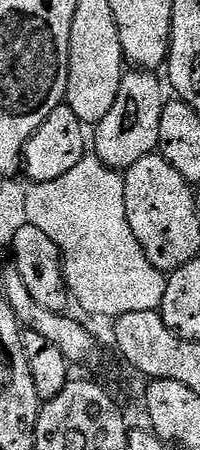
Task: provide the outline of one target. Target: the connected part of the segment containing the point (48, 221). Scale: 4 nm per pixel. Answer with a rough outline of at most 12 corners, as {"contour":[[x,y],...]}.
{"contour":[[87,156],[26,191],[71,299],[157,311],[167,277],[132,233],[125,177]]}

